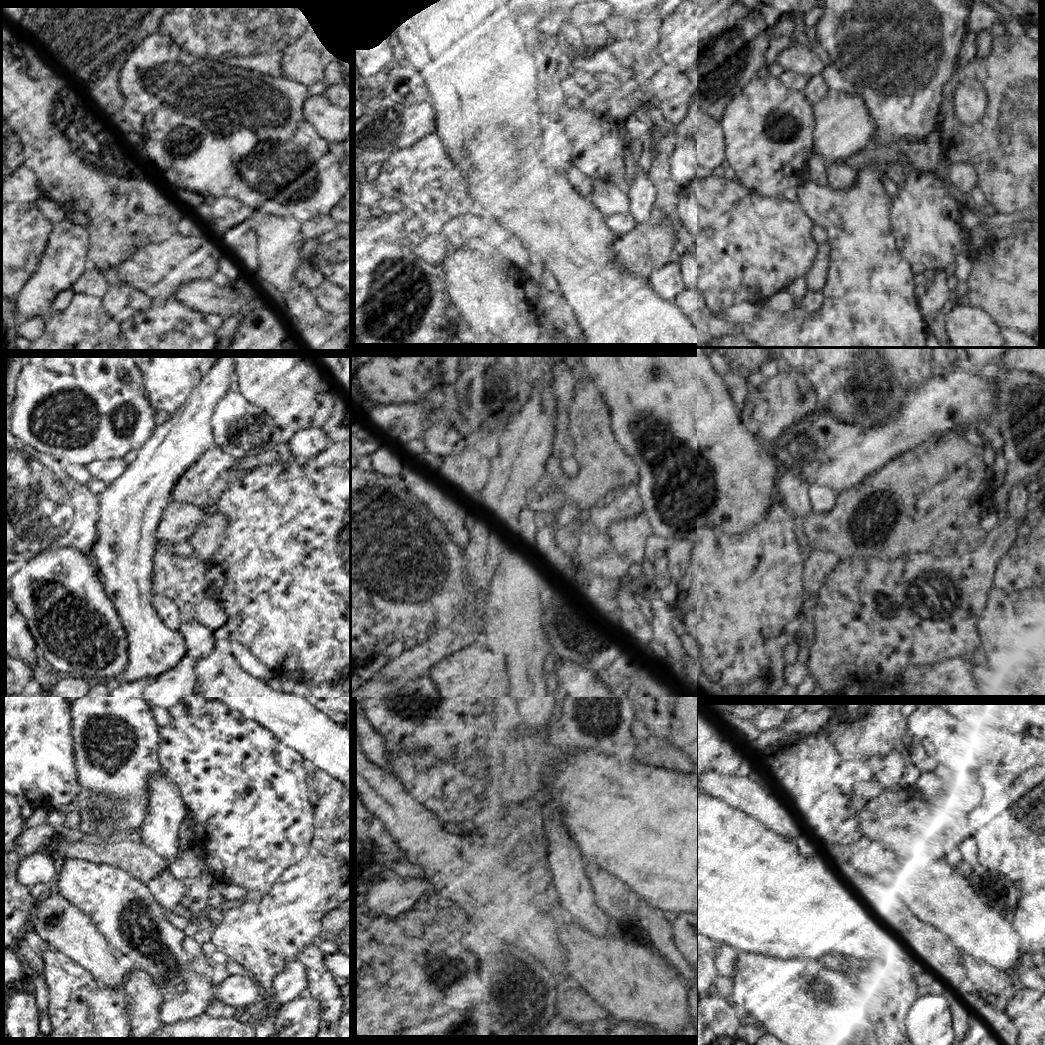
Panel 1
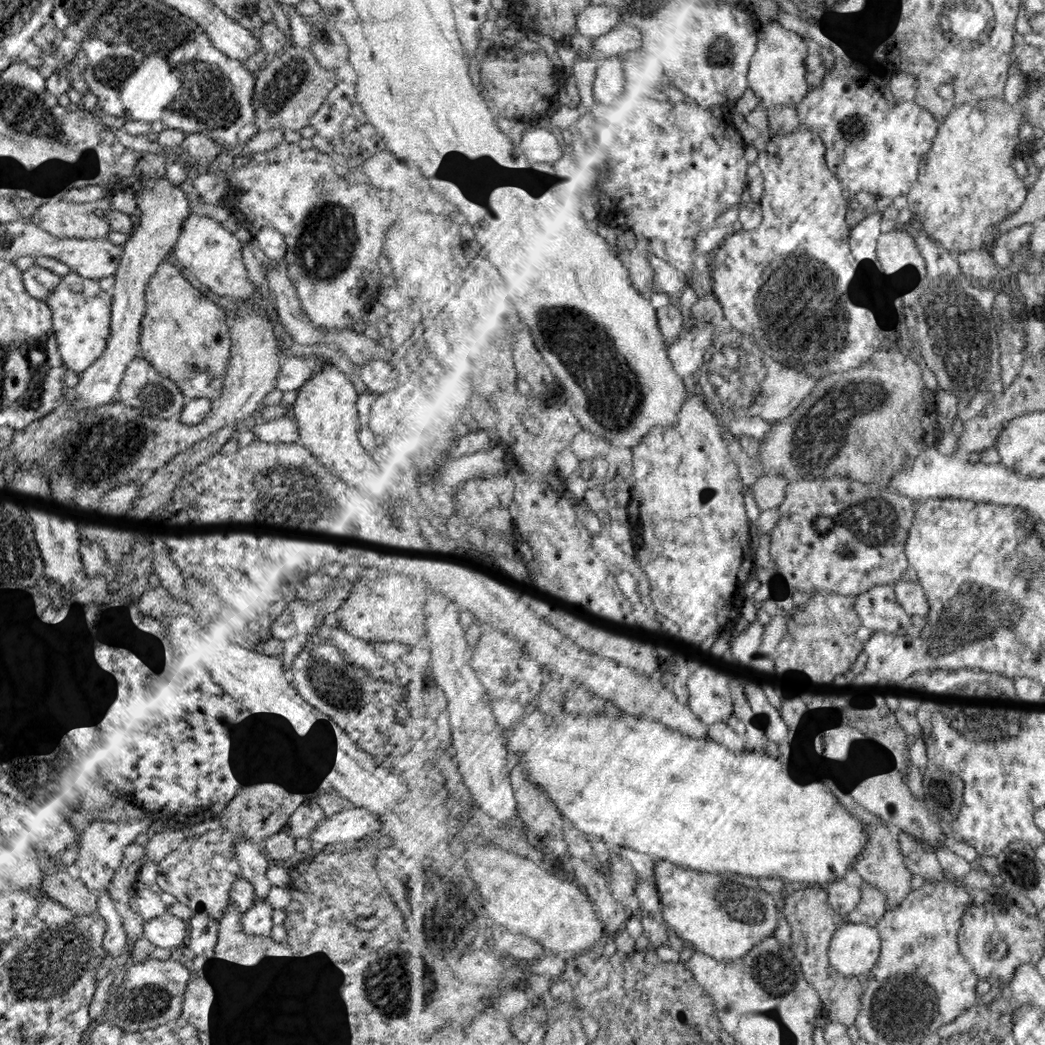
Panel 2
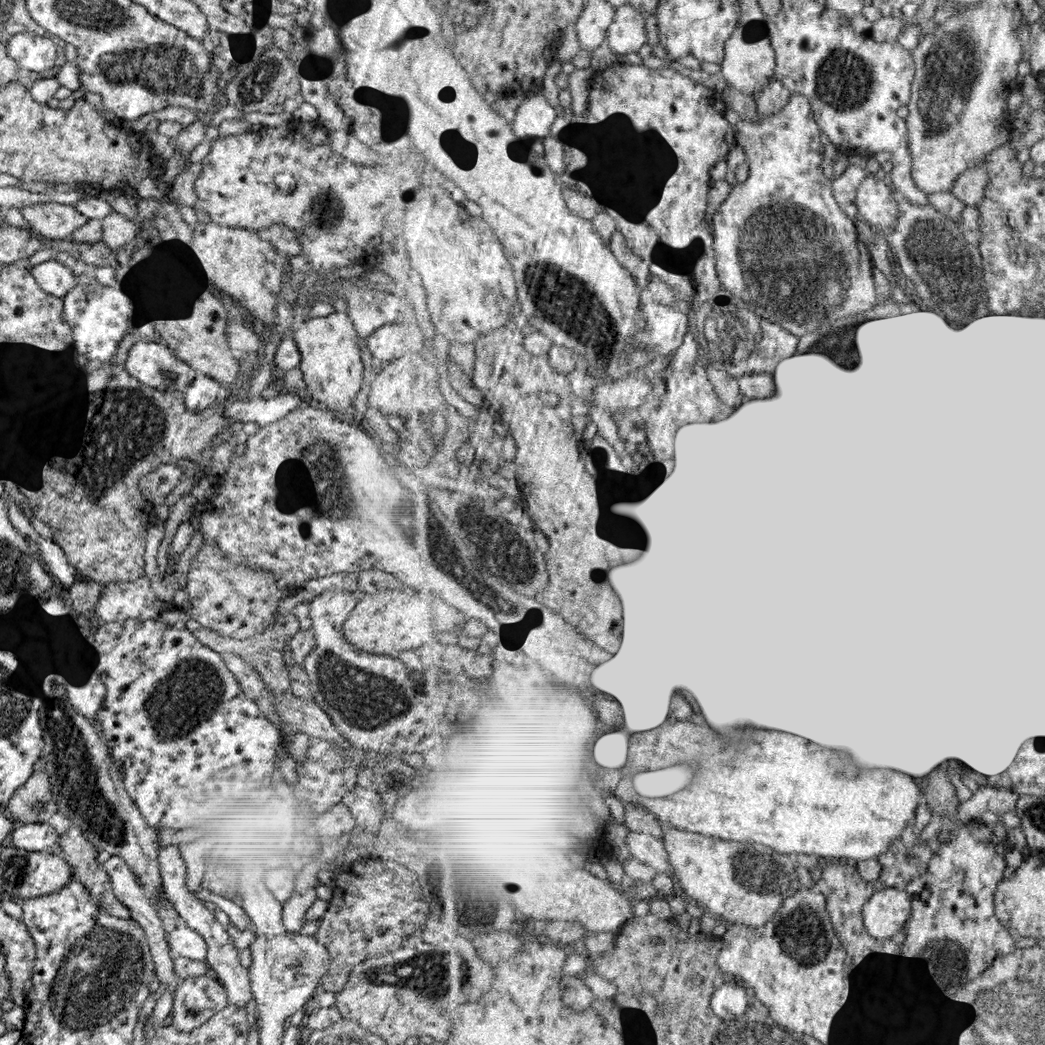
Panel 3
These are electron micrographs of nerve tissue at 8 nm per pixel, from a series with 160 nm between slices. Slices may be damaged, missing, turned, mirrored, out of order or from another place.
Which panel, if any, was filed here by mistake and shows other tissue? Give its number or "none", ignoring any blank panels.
none

